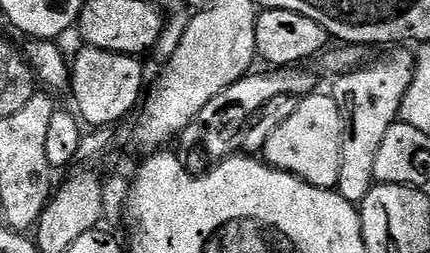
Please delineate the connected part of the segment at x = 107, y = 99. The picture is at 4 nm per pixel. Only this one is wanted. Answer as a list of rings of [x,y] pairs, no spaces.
[[[84,45],[82,49],[77,51],[75,59],[72,57],[69,62],[69,94],[75,97],[74,109],[84,123],[88,122],[88,127],[114,127],[114,122],[121,121],[131,109],[134,111],[144,97],[143,66],[139,63],[142,61],[134,54],[109,52],[105,48]]]

